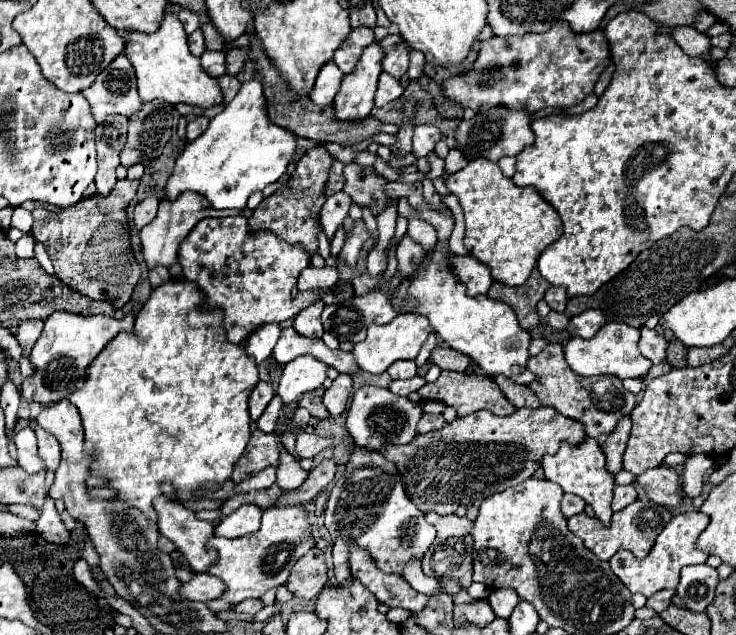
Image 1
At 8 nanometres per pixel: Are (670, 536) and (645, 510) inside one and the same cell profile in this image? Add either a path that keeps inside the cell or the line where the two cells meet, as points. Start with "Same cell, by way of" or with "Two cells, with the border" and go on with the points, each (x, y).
Two cells, with the border (609, 561), (621, 549), (630, 550), (639, 559), (648, 556), (650, 550), (654, 547), (658, 534), (662, 532), (664, 526), (673, 518), (674, 514)

